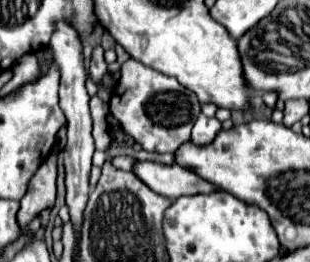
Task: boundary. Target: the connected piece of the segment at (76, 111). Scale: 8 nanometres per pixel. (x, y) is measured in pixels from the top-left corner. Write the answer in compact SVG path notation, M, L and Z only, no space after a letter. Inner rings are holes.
M63 25L59 31L53 33L51 39L51 49L55 53L55 63L61 69L61 89L59 89L59 99L61 99L61 109L67 117L67 145L63 149L63 159L65 159L65 183L67 183L67 205L71 213L71 221L75 229L79 231L83 211L87 205L89 197L89 171L91 171L91 155L95 151L93 147L93 137L91 137L91 115L89 115L89 95L85 89L85 67L83 67L83 55L81 55L81 41L77 37L77 31L71 25Z

